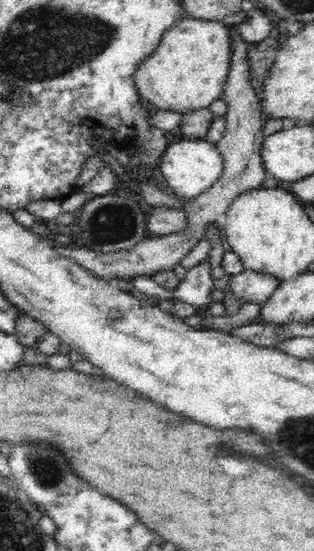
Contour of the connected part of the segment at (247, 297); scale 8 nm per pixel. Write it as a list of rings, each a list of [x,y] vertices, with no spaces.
[[[246,270],[231,276],[229,285],[231,285],[233,297],[239,303],[261,304],[277,289],[280,283],[280,279],[277,279],[275,275]]]

